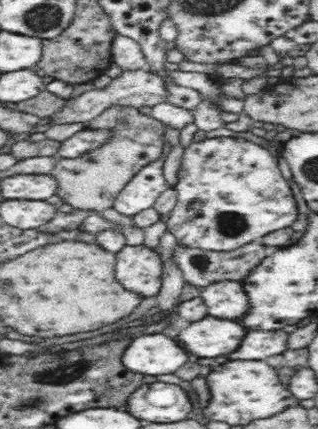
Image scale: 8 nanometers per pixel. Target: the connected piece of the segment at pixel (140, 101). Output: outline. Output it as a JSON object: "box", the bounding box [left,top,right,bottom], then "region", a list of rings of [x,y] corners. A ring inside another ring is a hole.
{"box":[43,69,166,124],"region":[[[144,69],[123,70],[120,76],[112,79],[106,86],[102,88],[90,88],[89,91],[83,92],[82,96],[77,95],[76,98],[67,99],[67,104],[62,110],[56,112],[53,116],[43,119],[48,124],[69,124],[81,122],[87,124],[93,118],[102,114],[104,110],[112,108],[112,106],[124,106],[128,108],[144,108],[144,106],[154,106],[159,103],[166,102],[165,88],[161,78],[154,76]]]}

